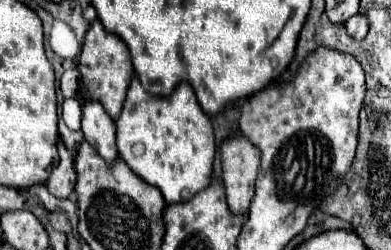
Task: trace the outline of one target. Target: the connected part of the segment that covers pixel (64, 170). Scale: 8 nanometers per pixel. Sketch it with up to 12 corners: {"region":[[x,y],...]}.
{"region":[[57,142],[59,164],[47,180],[57,198],[69,198],[77,182],[73,156]]}

